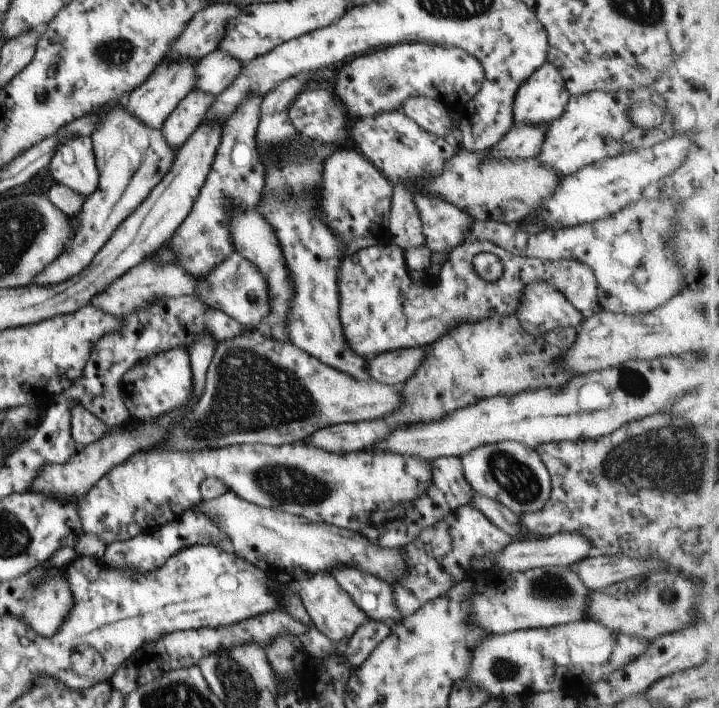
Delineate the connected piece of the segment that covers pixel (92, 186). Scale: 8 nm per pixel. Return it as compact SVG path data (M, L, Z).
M88 136L61 140L49 160L48 175L57 185L67 186L75 196L86 199L98 186L98 171Z

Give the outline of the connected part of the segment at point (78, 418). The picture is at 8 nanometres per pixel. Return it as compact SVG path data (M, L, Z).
M79 404L69 408L71 412L70 432L73 442L77 447L85 447L99 438L103 438L107 432L111 432L111 427L99 422L95 416L83 410Z

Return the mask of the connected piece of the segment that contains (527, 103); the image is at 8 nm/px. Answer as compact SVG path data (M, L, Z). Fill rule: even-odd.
M546 61L515 92L511 104L512 126L519 122L525 126L549 125L563 114L569 97L559 72Z

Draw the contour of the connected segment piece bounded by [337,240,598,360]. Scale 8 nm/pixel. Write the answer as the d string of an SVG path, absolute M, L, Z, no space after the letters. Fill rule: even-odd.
M473 240L455 246L437 272L436 281L413 282L404 252L388 241L347 254L337 270L338 320L343 340L351 354L371 359L383 352L427 346L447 328L459 322L479 322L493 314L513 315L523 286L535 280L549 282L583 317L598 307L595 278L587 264L573 259L538 261L516 257L490 241ZM479 252L496 256L503 267L495 282L485 282L473 270L471 260Z

